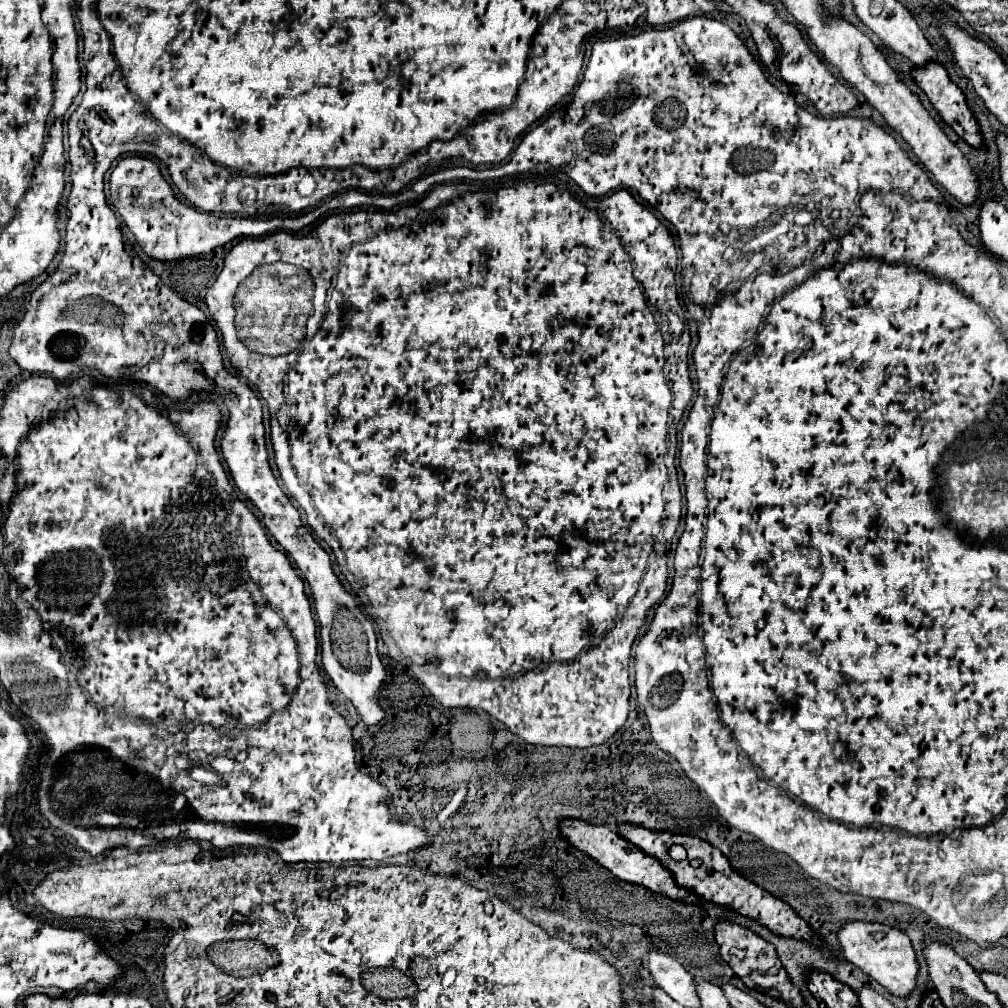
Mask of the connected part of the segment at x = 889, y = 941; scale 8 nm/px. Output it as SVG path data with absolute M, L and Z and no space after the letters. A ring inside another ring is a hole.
M849 922L839 930L839 942L845 960L861 968L871 980L893 992L893 996L907 998L915 990L915 980L919 974L919 962L913 950L909 936L897 928L885 924L871 924L871 922Z

